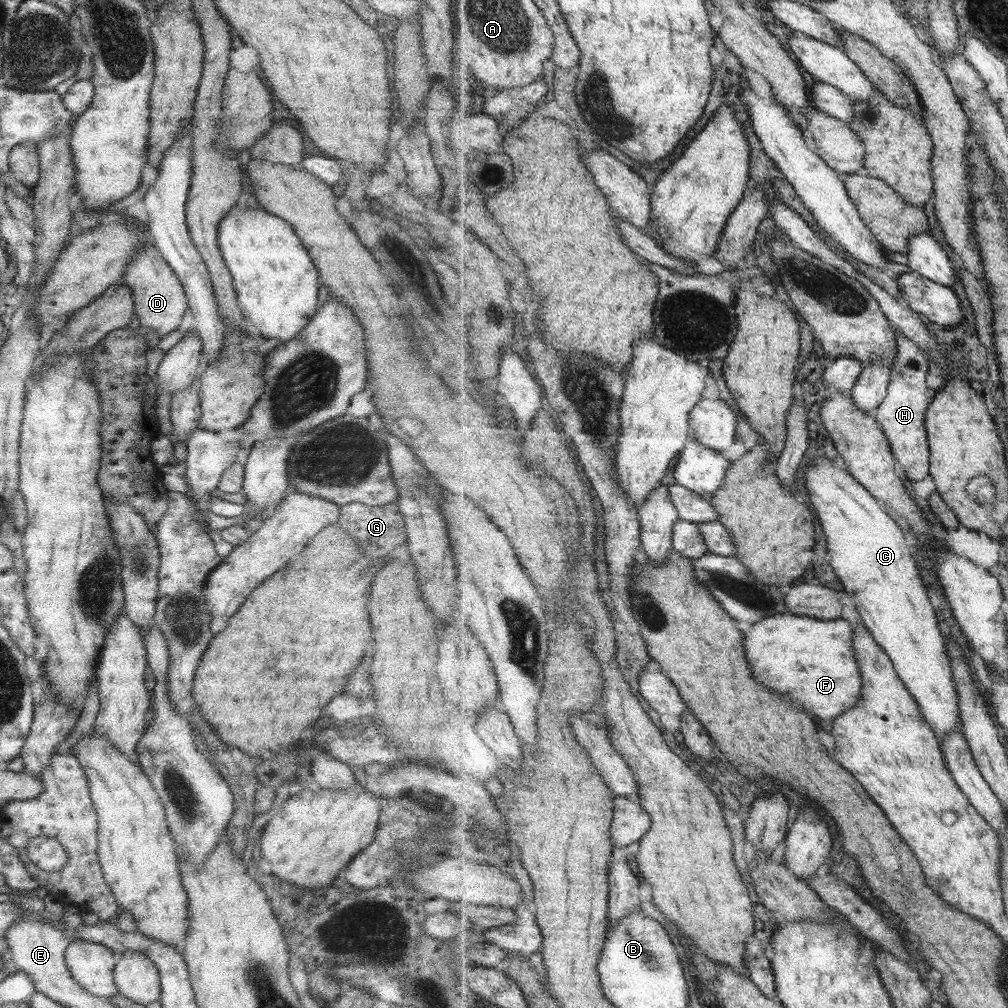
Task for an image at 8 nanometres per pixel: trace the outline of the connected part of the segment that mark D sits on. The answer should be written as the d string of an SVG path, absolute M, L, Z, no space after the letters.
M148 236L136 253L127 261L120 280L121 284L131 291L133 312L141 326L153 330L160 335L160 338L177 329L181 316L187 308L186 298L176 274L155 250Z

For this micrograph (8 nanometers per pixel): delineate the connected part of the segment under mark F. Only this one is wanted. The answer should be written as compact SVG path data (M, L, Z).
M785 613L769 616L752 625L744 640L746 657L751 664L754 677L777 694L791 694L792 703L801 706L813 719L833 720L839 714L854 707L861 698L863 686L862 674L859 672L858 658L853 650L853 624L847 620L826 620L809 616Z

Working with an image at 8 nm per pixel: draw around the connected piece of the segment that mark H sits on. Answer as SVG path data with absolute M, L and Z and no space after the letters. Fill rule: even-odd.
M897 331L898 355L895 358L888 395L874 413L889 439L902 475L909 481L925 480L930 475L930 442L926 429L926 412L933 400L927 386L929 360L921 347L904 332Z

